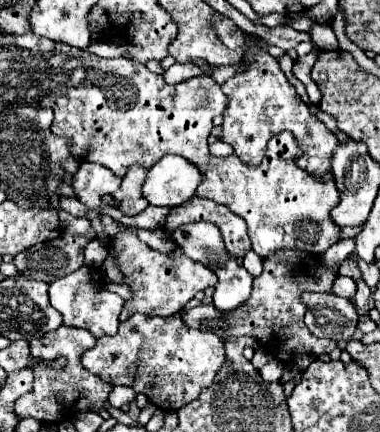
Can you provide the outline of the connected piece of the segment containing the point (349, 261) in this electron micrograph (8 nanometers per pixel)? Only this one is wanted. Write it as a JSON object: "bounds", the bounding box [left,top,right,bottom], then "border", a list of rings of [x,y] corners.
{"bounds":[338,255,362,285],"border":[[[354,255],[346,257],[346,261],[338,269],[338,275],[348,275],[348,277],[352,277],[356,281],[356,285],[362,285],[362,279],[360,279],[360,273],[358,273],[358,265],[354,265]]]}

